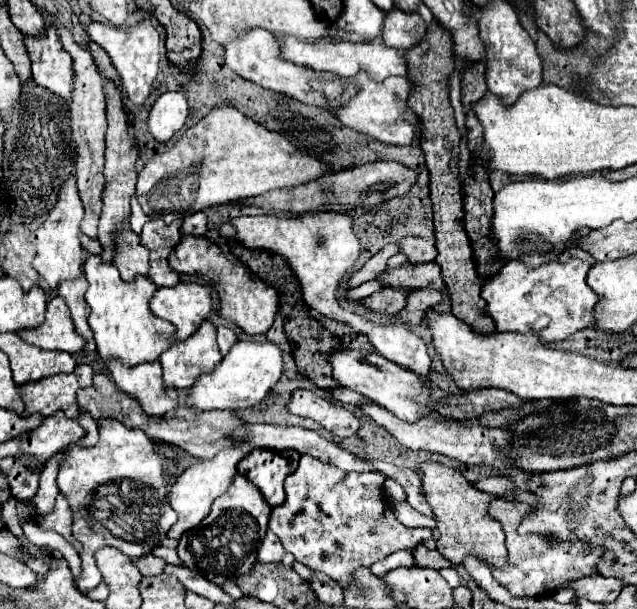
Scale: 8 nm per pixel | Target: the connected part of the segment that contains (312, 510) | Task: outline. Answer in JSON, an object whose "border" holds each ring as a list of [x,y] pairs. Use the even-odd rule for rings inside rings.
{"border":[[[302,456],[298,468],[286,478],[284,490],[286,490],[284,504],[272,508],[272,514],[270,514],[272,532],[276,532],[276,536],[280,538],[284,550],[294,554],[296,562],[300,562],[312,570],[324,572],[326,576],[336,580],[342,588],[346,588],[352,582],[352,572],[356,568],[372,566],[376,562],[374,558],[380,560],[396,550],[414,550],[423,538],[424,540],[432,538],[430,528],[409,528],[396,520],[396,516],[384,496],[384,476],[374,474],[374,472],[366,472],[366,474],[342,472],[340,468],[336,468],[332,464],[316,460],[314,456]],[[370,522],[374,522],[372,556],[370,556]]]}

